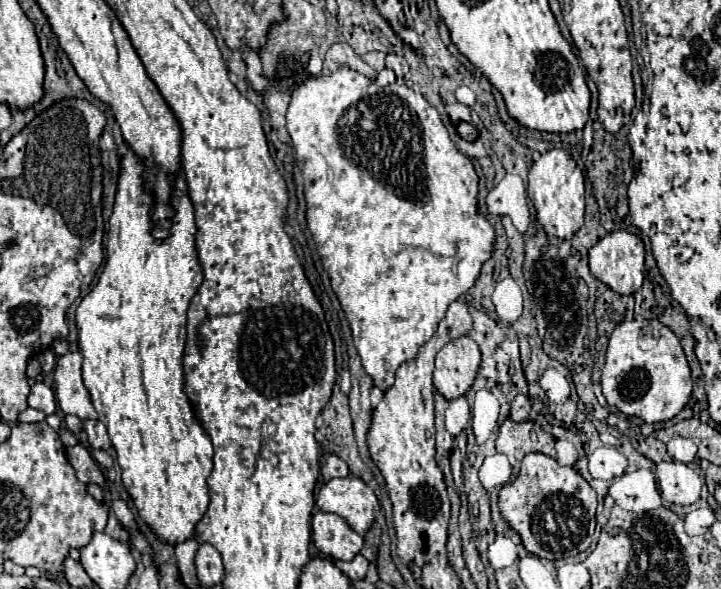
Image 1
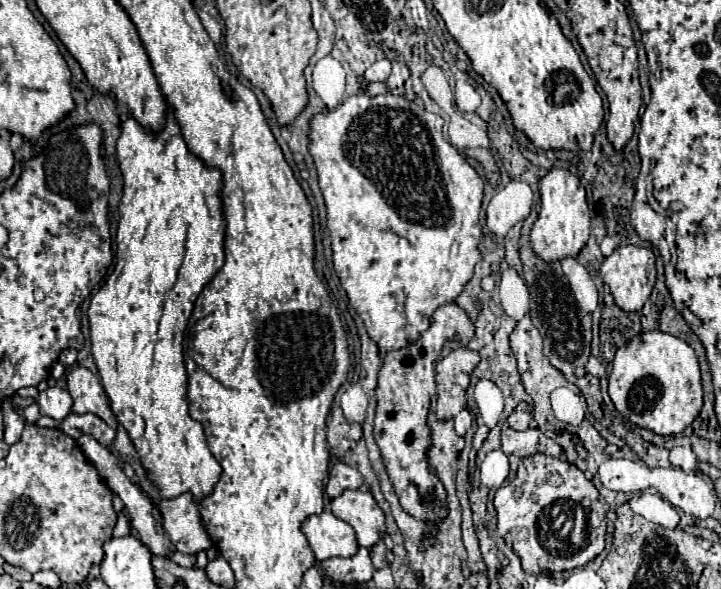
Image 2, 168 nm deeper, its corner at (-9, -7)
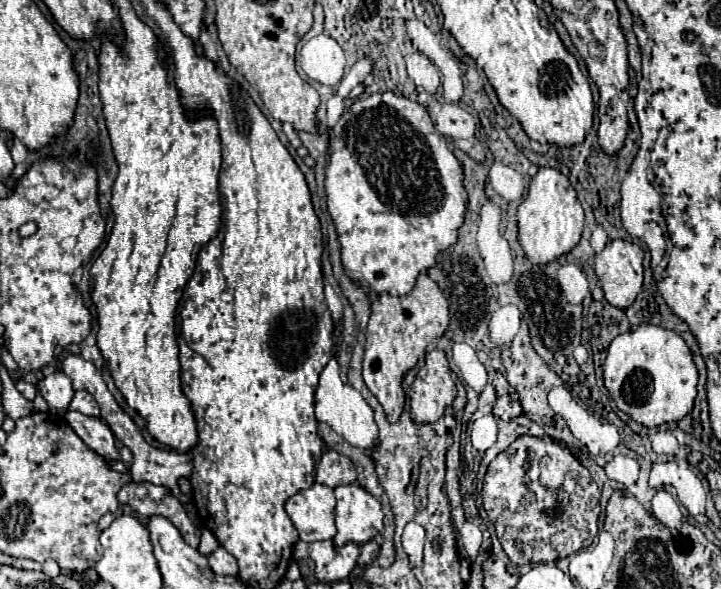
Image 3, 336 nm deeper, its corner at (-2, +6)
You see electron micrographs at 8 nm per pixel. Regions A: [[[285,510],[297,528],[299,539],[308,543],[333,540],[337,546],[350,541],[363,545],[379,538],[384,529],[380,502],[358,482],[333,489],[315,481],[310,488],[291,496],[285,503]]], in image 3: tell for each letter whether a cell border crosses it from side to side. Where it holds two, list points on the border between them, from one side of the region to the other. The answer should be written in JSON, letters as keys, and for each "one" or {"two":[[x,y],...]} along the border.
{"A":{"two":[[334,489],[335,507],[333,512],[335,514],[336,533],[333,539]]}}

